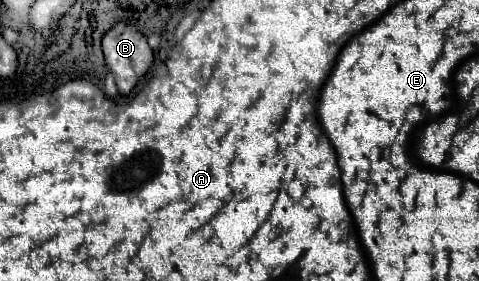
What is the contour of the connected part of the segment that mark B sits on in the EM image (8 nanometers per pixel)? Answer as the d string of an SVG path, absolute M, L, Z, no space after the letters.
M118 23L104 35L102 47L106 65L114 73L118 93L124 97L130 95L154 63L154 53L148 47L146 37L134 25Z

